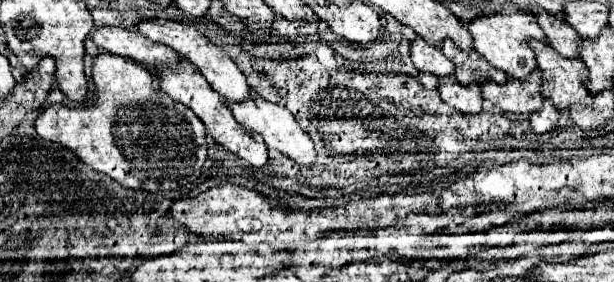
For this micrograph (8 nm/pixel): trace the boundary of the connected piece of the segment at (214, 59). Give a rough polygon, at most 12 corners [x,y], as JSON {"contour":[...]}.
{"contour":[[141,21],[149,41],[191,61],[227,103],[249,99],[241,69],[187,23]]}

